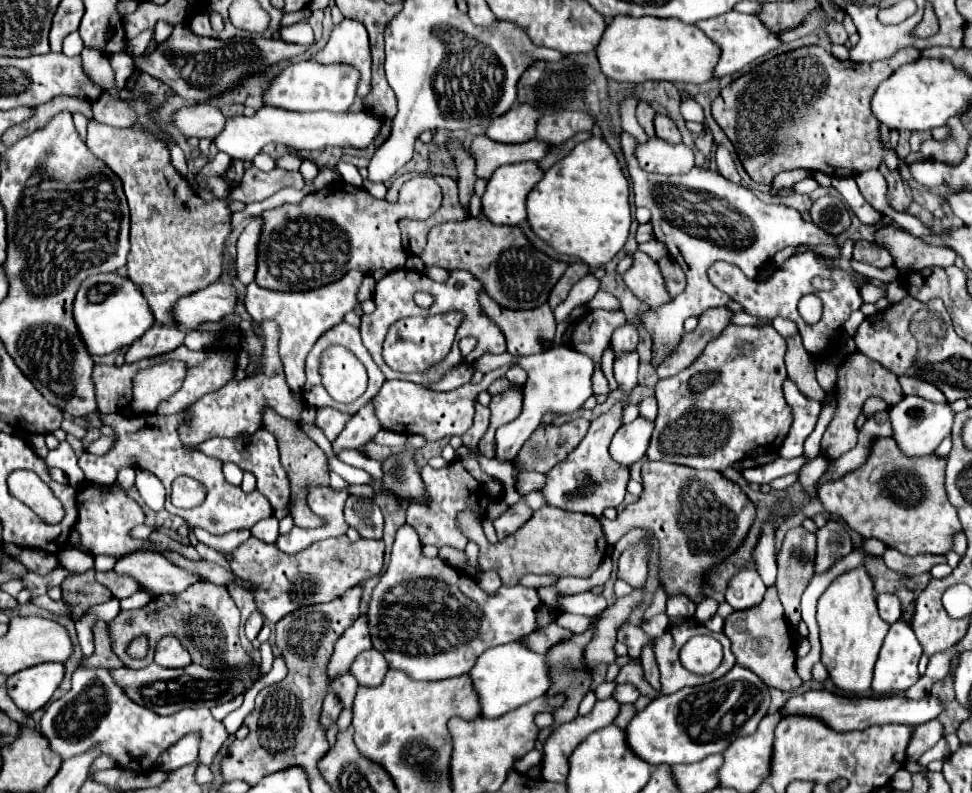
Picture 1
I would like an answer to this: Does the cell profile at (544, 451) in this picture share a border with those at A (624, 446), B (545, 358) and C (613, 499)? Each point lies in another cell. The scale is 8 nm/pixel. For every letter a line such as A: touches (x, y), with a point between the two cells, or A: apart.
A: apart
B: touches (525, 441)
C: touches (571, 450)

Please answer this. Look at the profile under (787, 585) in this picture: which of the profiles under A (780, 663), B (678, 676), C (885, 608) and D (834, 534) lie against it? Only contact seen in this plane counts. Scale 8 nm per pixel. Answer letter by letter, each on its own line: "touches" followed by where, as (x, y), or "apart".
A: touches (782, 606)
B: apart
C: apart
D: touches (815, 554)

